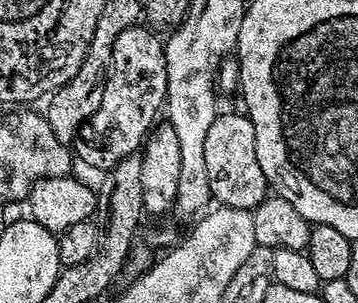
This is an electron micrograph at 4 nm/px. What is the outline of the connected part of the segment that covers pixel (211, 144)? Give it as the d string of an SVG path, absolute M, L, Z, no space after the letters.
M219 113L204 140L204 164L208 167L211 199L219 206L253 212L268 197L268 183L256 160L256 128L249 114Z

